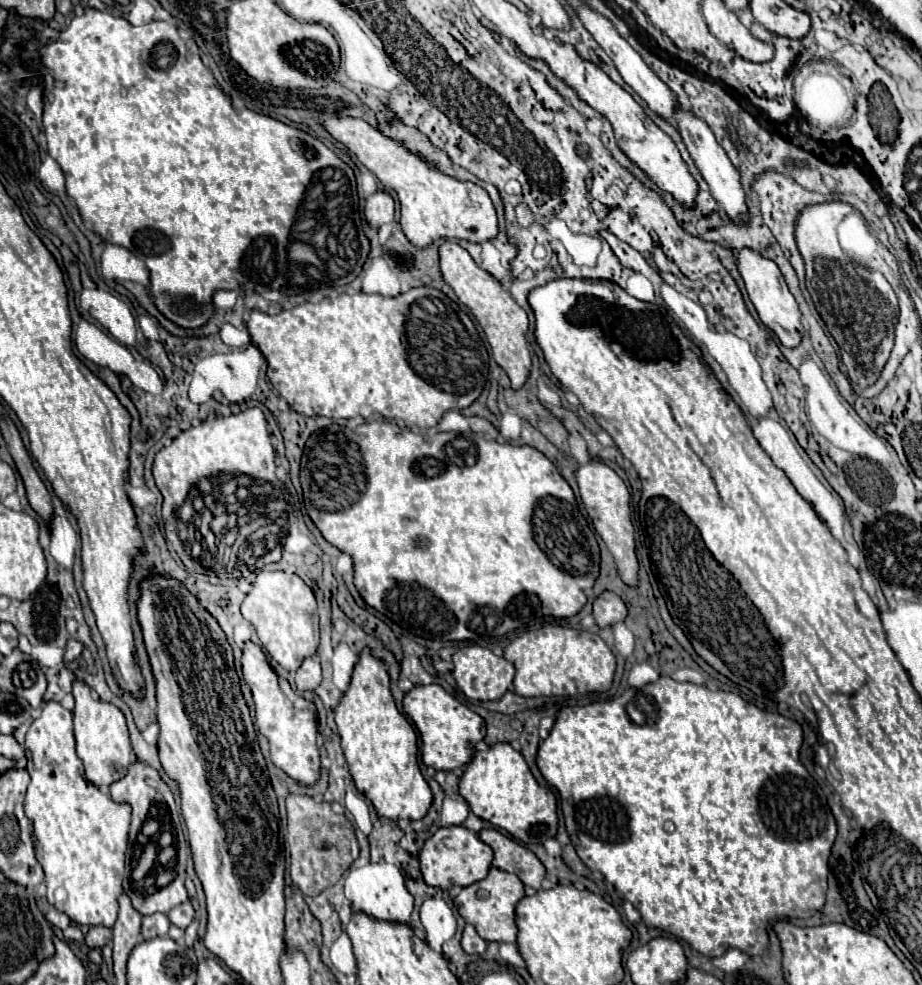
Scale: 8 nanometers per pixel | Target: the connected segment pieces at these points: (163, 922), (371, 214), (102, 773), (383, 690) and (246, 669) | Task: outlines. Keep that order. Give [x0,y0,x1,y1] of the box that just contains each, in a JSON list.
[[143,914,171,938],[365,190,395,228],[73,680,131,788],[335,648,433,820],[243,644,321,786]]

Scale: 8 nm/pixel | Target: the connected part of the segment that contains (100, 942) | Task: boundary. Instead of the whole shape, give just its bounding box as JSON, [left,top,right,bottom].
[85,926,113,948]

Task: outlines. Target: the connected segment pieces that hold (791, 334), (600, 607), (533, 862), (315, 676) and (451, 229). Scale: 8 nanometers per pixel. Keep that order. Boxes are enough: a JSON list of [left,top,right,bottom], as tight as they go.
[[735,248,805,346],[593,592,627,628],[479,828,545,890],[295,656,323,690],[325,118,497,248]]

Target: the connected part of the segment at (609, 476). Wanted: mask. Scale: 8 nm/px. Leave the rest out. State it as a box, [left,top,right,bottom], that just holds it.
[577,462,639,586]

